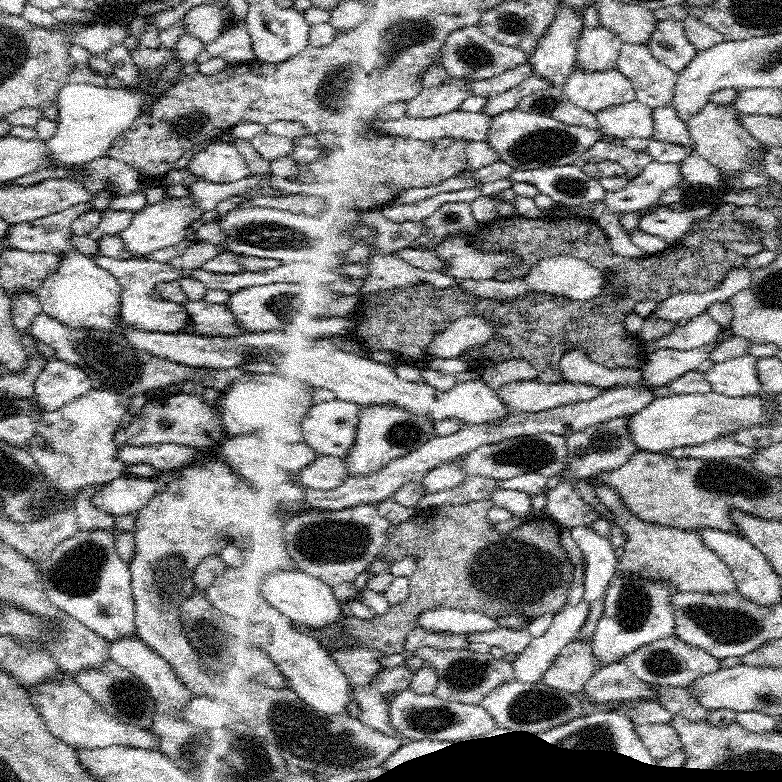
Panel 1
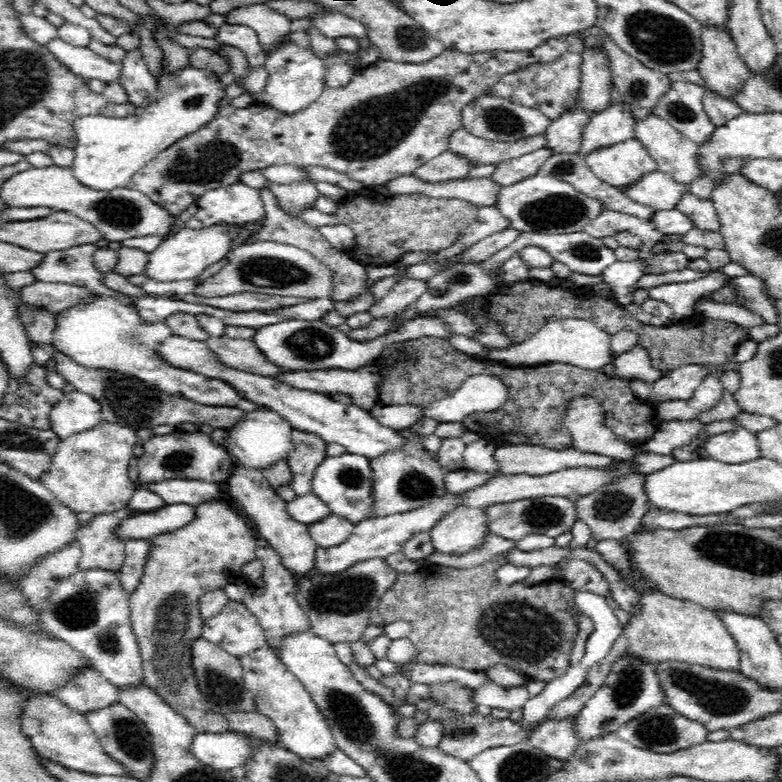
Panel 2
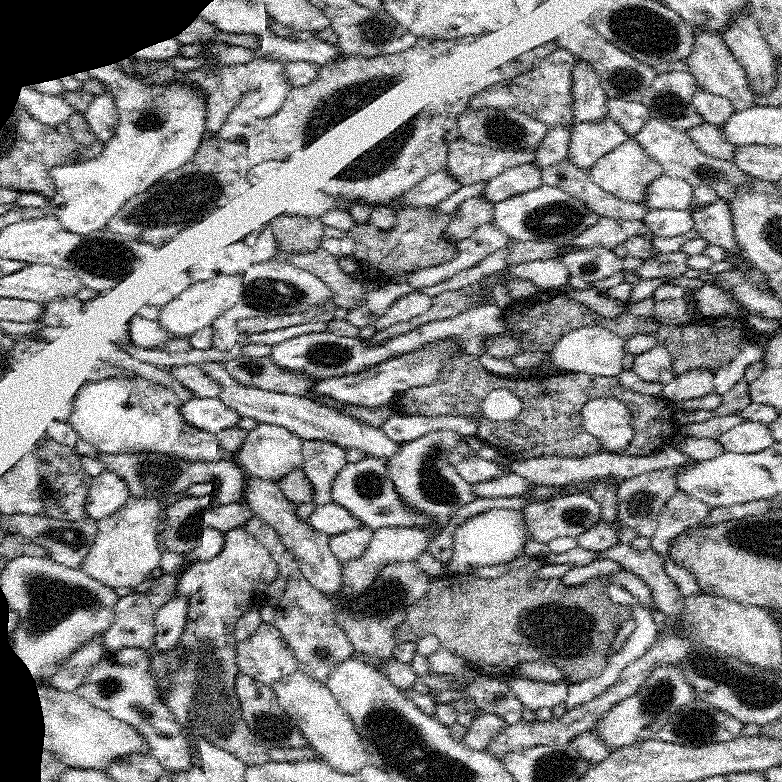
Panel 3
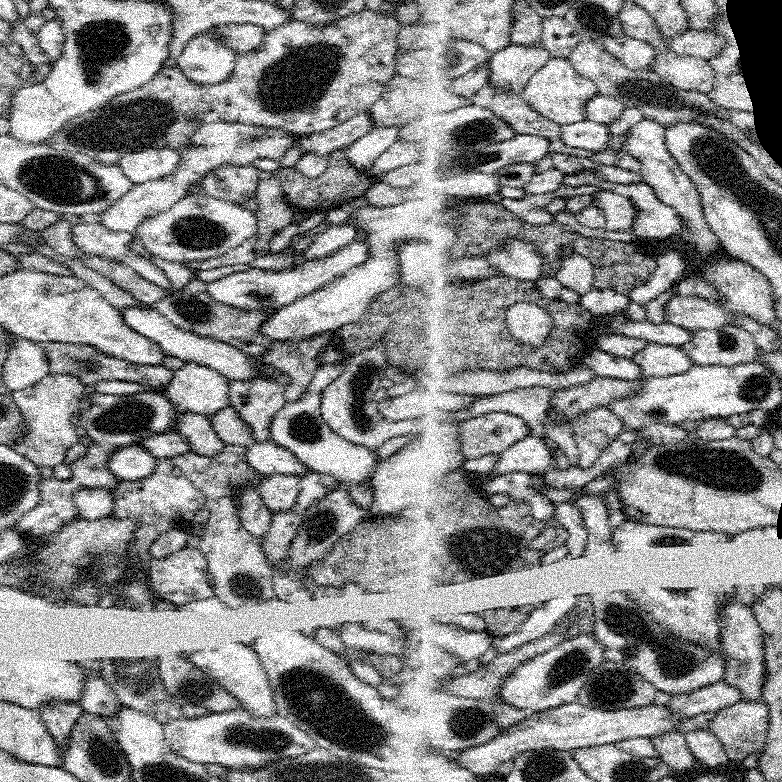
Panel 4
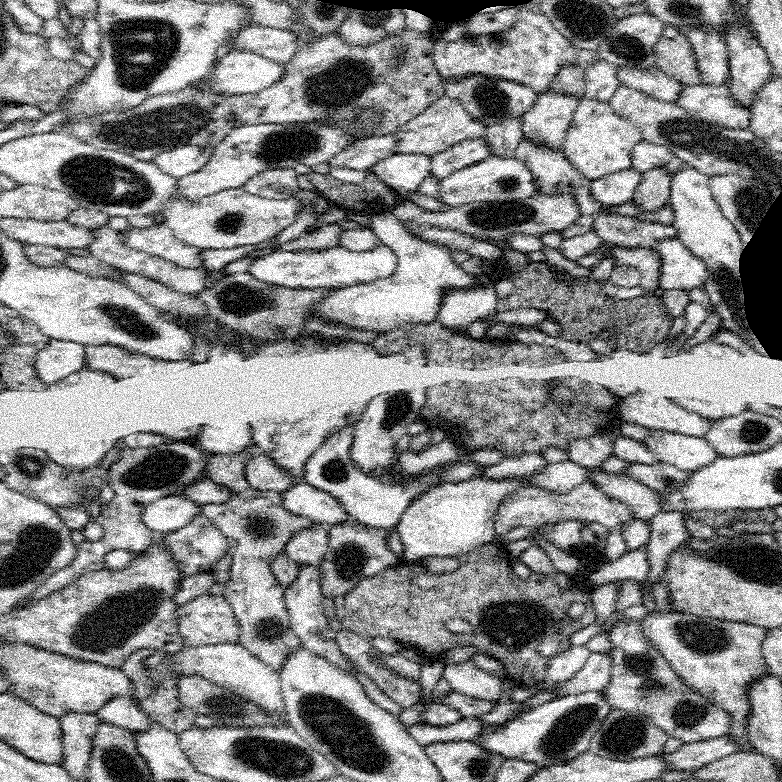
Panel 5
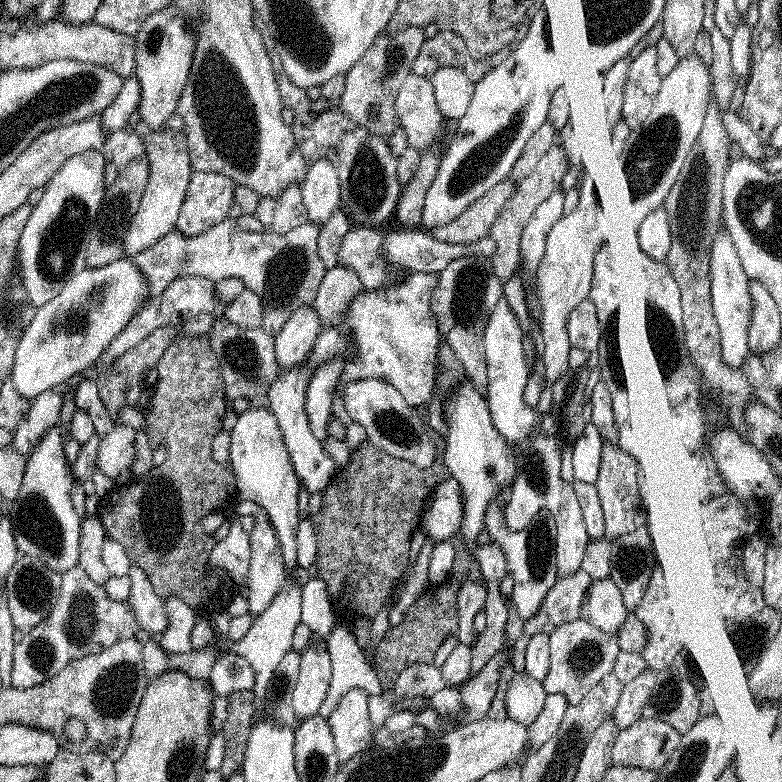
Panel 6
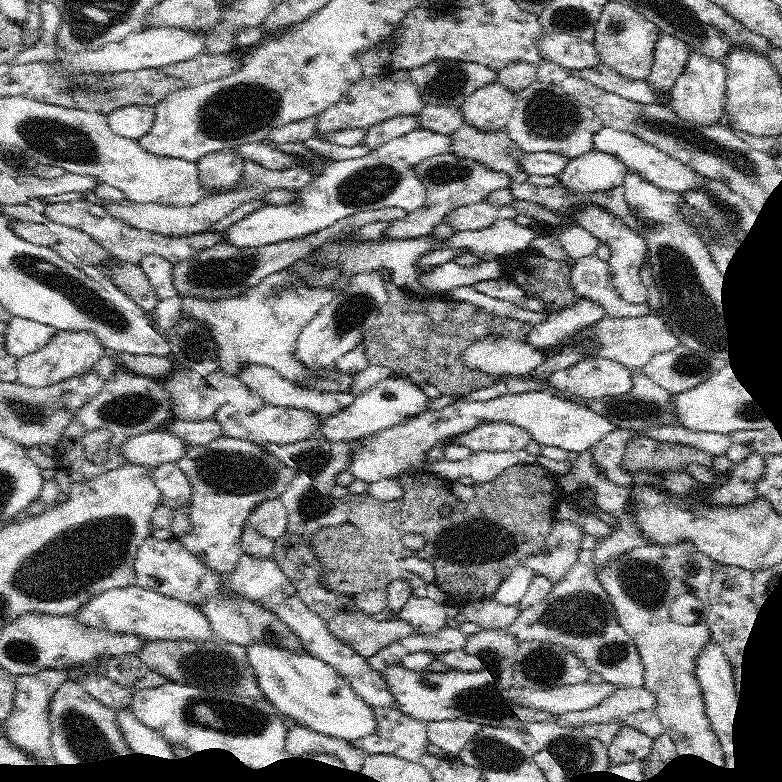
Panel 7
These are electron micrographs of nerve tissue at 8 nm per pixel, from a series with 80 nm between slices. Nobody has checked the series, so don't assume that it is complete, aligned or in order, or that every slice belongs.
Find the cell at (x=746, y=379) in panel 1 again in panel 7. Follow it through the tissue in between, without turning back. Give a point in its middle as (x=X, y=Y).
(x=596, y=377)

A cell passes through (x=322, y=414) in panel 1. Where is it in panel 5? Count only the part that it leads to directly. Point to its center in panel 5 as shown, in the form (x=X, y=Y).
(x=330, y=469)

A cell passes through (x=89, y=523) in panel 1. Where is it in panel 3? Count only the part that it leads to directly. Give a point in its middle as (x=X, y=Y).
(x=134, y=625)

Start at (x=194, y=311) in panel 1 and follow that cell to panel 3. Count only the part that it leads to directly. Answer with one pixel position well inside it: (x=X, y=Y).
(x=260, y=372)

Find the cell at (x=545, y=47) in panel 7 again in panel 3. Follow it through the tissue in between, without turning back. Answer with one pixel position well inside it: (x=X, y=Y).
(x=711, y=139)

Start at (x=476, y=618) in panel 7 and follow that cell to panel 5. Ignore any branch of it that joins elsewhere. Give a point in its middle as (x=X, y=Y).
(x=598, y=671)

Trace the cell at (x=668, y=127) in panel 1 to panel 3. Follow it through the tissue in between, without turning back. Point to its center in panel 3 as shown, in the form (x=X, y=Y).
(x=716, y=223)

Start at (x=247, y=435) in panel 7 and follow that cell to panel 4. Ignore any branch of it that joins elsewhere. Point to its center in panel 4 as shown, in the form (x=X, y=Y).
(x=231, y=429)

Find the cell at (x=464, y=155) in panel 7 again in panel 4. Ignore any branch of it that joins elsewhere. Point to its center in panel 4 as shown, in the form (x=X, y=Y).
(x=512, y=107)

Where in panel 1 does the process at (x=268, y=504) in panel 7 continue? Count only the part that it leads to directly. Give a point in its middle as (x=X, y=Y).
(x=325, y=473)

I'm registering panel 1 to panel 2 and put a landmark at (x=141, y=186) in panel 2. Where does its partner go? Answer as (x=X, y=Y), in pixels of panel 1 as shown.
(x=121, y=152)

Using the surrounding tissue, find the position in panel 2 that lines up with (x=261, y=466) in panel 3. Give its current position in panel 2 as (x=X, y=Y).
(x=248, y=451)

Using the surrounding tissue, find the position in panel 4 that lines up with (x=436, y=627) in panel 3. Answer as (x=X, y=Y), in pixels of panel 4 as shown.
(x=358, y=566)

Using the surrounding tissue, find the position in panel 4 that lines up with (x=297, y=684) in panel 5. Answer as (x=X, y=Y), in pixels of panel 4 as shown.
(x=280, y=666)

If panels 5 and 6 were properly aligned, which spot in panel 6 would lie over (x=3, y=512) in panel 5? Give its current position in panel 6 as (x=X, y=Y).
(x=356, y=17)

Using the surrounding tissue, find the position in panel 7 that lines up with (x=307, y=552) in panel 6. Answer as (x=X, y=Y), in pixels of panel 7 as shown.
(x=476, y=395)

